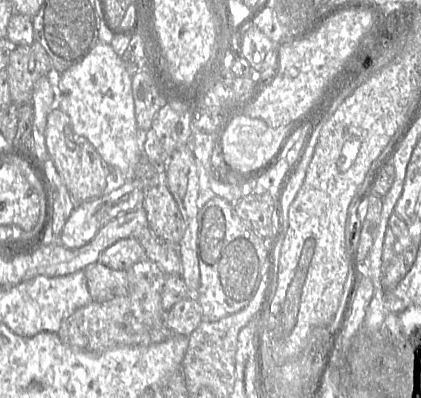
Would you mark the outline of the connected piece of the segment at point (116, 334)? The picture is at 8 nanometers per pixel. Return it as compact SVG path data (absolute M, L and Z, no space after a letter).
M146 258L128 270L117 270L97 261L87 266L84 271L92 301L77 309L62 322L57 335L64 344L99 353L118 346L159 343L174 335L166 324L166 311L162 306L162 290L167 274L156 262Z

